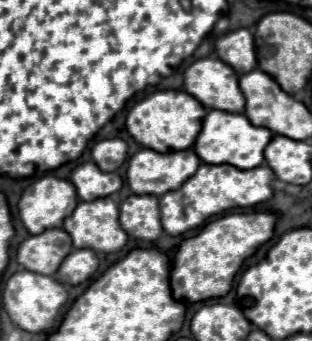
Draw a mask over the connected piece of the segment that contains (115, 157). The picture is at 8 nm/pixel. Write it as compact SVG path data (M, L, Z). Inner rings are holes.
M104 139L92 147L92 159L104 171L116 171L128 155L128 145L122 139Z

